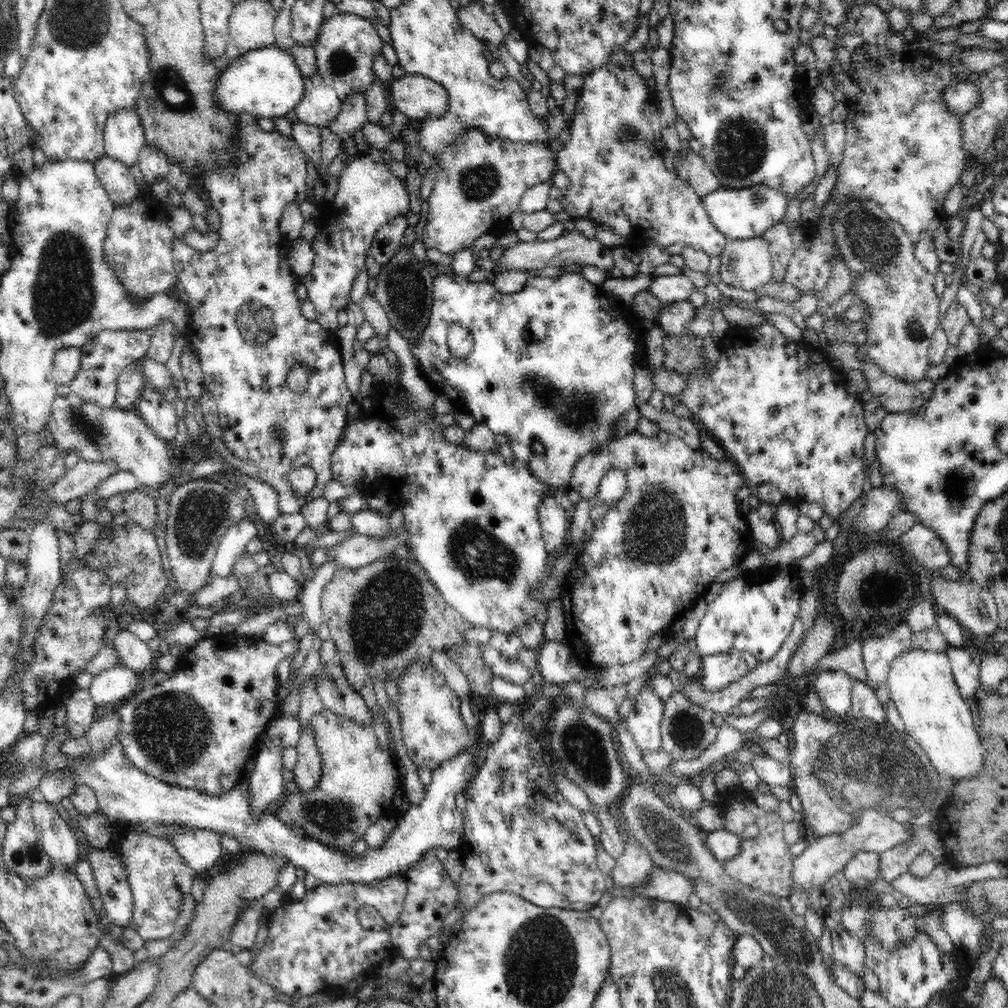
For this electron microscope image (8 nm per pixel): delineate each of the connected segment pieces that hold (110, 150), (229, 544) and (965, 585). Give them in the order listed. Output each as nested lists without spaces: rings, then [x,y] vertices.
[[[137,106],[110,114],[103,130],[104,152],[127,168],[137,165],[140,149],[146,144],[144,125]]]
[[[245,517],[228,528],[218,544],[211,565],[212,574],[222,577],[231,575],[234,562],[244,554],[249,545],[253,544],[258,535],[258,523],[257,519]]]
[[[940,570],[930,572],[930,593],[934,597],[935,604],[952,618],[958,620],[964,630],[968,630],[981,638],[991,638],[991,634],[999,628],[998,611],[992,594],[975,584],[973,581],[954,582],[943,578]]]

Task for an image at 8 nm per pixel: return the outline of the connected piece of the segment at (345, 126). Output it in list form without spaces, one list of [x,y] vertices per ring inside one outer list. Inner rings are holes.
[[[354,92],[350,94],[344,104],[342,104],[341,112],[330,123],[330,131],[338,135],[338,140],[341,142],[342,137],[354,137],[354,132],[362,130],[362,126],[367,123],[366,117],[366,98],[367,95],[363,92]]]

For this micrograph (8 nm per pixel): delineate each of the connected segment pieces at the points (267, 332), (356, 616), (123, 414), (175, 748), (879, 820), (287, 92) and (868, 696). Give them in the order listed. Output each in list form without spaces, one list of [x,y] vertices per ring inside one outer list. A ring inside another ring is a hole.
[[[256,121],[254,124],[241,124],[234,151],[236,151],[236,154],[234,154],[237,157],[236,163],[228,167],[211,169],[210,171],[198,171],[204,176],[204,188],[208,190],[210,204],[219,212],[221,217],[221,227],[218,230],[218,244],[216,244],[212,250],[200,252],[188,245],[184,245],[182,238],[178,236],[173,240],[172,254],[178,278],[176,287],[178,287],[180,300],[186,302],[192,312],[192,320],[190,321],[189,329],[185,337],[187,342],[197,351],[197,358],[201,362],[201,369],[205,378],[203,381],[203,385],[205,386],[204,390],[210,392],[217,402],[217,423],[222,431],[222,437],[226,439],[227,448],[230,450],[230,453],[240,458],[240,460],[252,460],[252,462],[257,464],[259,472],[258,479],[274,486],[274,489],[278,491],[278,505],[281,514],[298,514],[300,509],[304,508],[308,502],[314,500],[314,498],[322,497],[324,486],[333,479],[331,471],[332,454],[336,445],[341,440],[340,435],[346,425],[345,410],[348,404],[353,400],[353,396],[346,385],[346,381],[344,381],[342,357],[338,347],[339,340],[335,336],[335,333],[322,328],[316,321],[306,320],[302,315],[300,309],[301,302],[296,296],[298,282],[295,281],[296,274],[290,266],[289,252],[291,250],[291,240],[283,236],[279,229],[280,218],[282,218],[284,208],[286,208],[288,204],[294,202],[302,203],[307,200],[306,182],[308,182],[307,170],[309,162],[307,156],[300,150],[300,147],[295,143],[294,139],[289,138],[287,135],[282,135],[282,133],[276,129],[273,131],[263,130]],[[300,363],[306,363],[308,369],[310,369],[308,386],[306,386],[306,390],[302,390],[302,392],[294,392],[290,390],[290,387],[286,384],[287,374],[294,365],[299,365]],[[301,466],[309,466],[314,469],[314,472],[316,472],[316,484],[309,493],[298,497],[296,496],[296,492],[292,490],[292,485],[290,485],[290,481],[288,481],[288,476],[292,470],[300,468]]]
[[[406,552],[397,553],[387,559],[376,560],[356,570],[346,568],[336,570],[332,580],[324,586],[321,609],[324,612],[323,618],[327,621],[331,638],[336,643],[343,673],[354,690],[362,690],[368,678],[378,678],[383,681],[386,673],[396,679],[398,672],[402,672],[415,661],[432,666],[433,653],[440,652],[450,656],[450,659],[462,669],[473,695],[483,698],[491,692],[494,673],[490,673],[492,669],[484,661],[481,646],[463,643],[464,630],[472,628],[472,625],[452,608],[452,605],[446,603],[436,586],[428,580],[424,568]]]
[[[71,391],[66,396],[56,395],[47,428],[50,443],[68,454],[74,446],[80,459],[88,462],[114,461],[118,463],[118,470],[131,472],[139,486],[146,486],[153,492],[158,492],[168,484],[168,471],[176,455],[171,444],[160,440],[135,410],[102,408],[86,402]]]
[[[221,632],[212,636],[206,636],[202,638],[194,647],[189,648],[186,654],[180,658],[180,664],[176,670],[172,672],[169,678],[166,678],[161,683],[153,687],[143,687],[138,689],[131,697],[128,697],[120,706],[118,706],[118,715],[120,715],[120,728],[118,728],[118,734],[116,737],[120,739],[120,745],[122,745],[122,751],[124,755],[128,757],[128,760],[132,761],[132,764],[146,773],[148,776],[154,776],[171,786],[178,786],[179,788],[192,788],[201,794],[207,796],[224,796],[230,788],[234,788],[235,784],[241,778],[245,762],[248,757],[254,756],[256,750],[260,748],[258,746],[257,739],[266,731],[270,721],[275,718],[275,712],[280,701],[277,699],[277,688],[280,685],[278,677],[276,677],[276,669],[279,662],[289,657],[292,654],[296,654],[300,648],[300,641],[290,640],[283,643],[281,646],[273,646],[267,644],[262,638],[246,637],[239,635],[238,633],[226,633]]]
[[[866,809],[852,828],[840,834],[813,838],[805,851],[792,860],[792,891],[794,888],[802,888],[809,896],[812,886],[820,888],[831,876],[842,871],[845,864],[859,852],[882,854],[896,845],[905,843],[911,837],[912,834],[906,831],[904,824],[896,820],[888,820],[873,809]]]
[[[266,46],[245,53],[221,72],[215,91],[219,108],[236,119],[243,114],[258,118],[285,117],[304,98],[305,77],[297,68],[295,57],[278,46]]]
[[[865,681],[852,682],[852,706],[848,716],[860,717],[862,720],[872,720],[876,723],[886,720],[886,711],[876,697],[875,690]]]

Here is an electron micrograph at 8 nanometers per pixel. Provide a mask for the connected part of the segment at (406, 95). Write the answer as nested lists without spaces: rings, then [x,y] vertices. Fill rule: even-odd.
[[[405,74],[392,82],[392,101],[408,119],[423,121],[444,116],[448,93],[442,85],[421,75]]]

